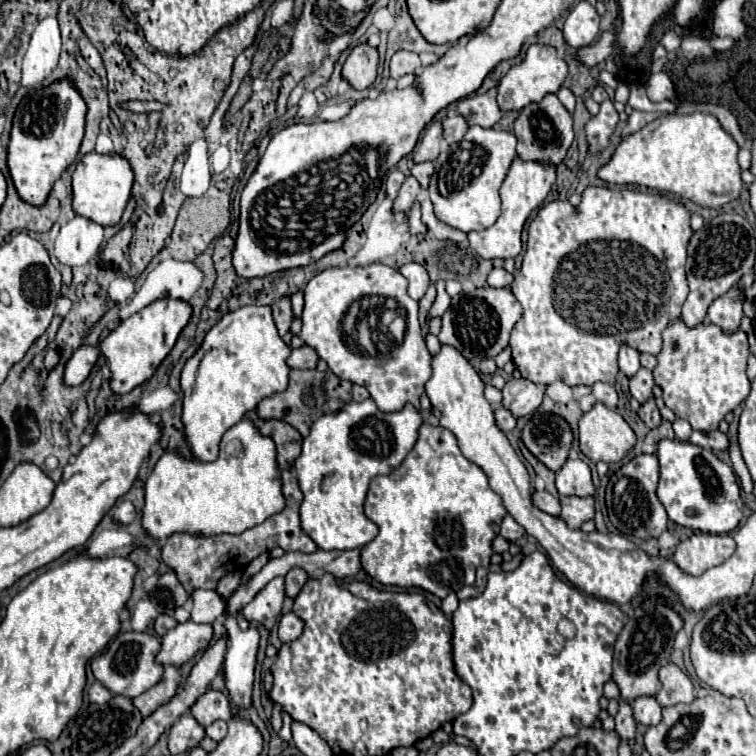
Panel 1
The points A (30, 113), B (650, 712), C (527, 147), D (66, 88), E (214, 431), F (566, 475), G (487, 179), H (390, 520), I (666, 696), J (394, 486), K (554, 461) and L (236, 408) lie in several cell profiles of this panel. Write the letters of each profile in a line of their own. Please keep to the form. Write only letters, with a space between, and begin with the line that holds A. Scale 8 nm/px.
A D
B
C
E L
F
G
H J
I
K

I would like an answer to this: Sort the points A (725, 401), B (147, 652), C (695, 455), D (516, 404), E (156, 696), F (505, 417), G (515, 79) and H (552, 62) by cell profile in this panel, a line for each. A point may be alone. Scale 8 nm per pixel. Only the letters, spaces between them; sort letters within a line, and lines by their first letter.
A
B
C
D
E
F
G H

